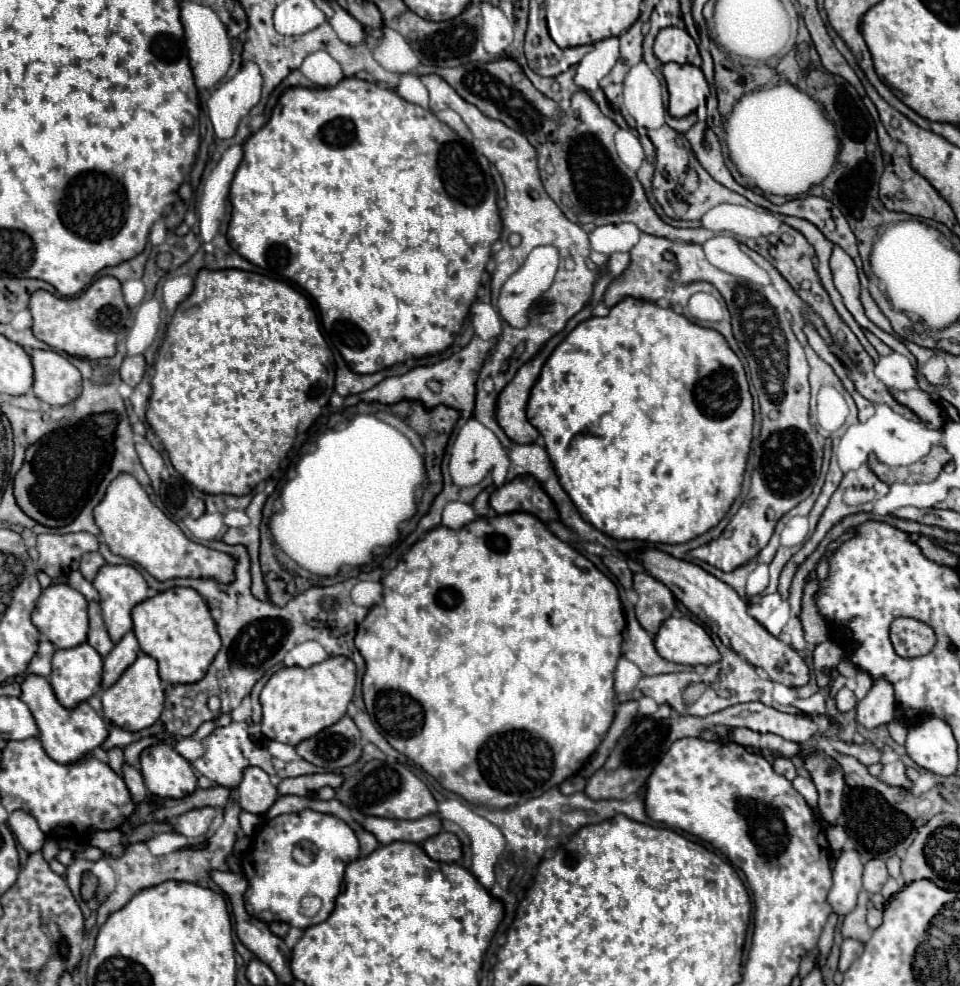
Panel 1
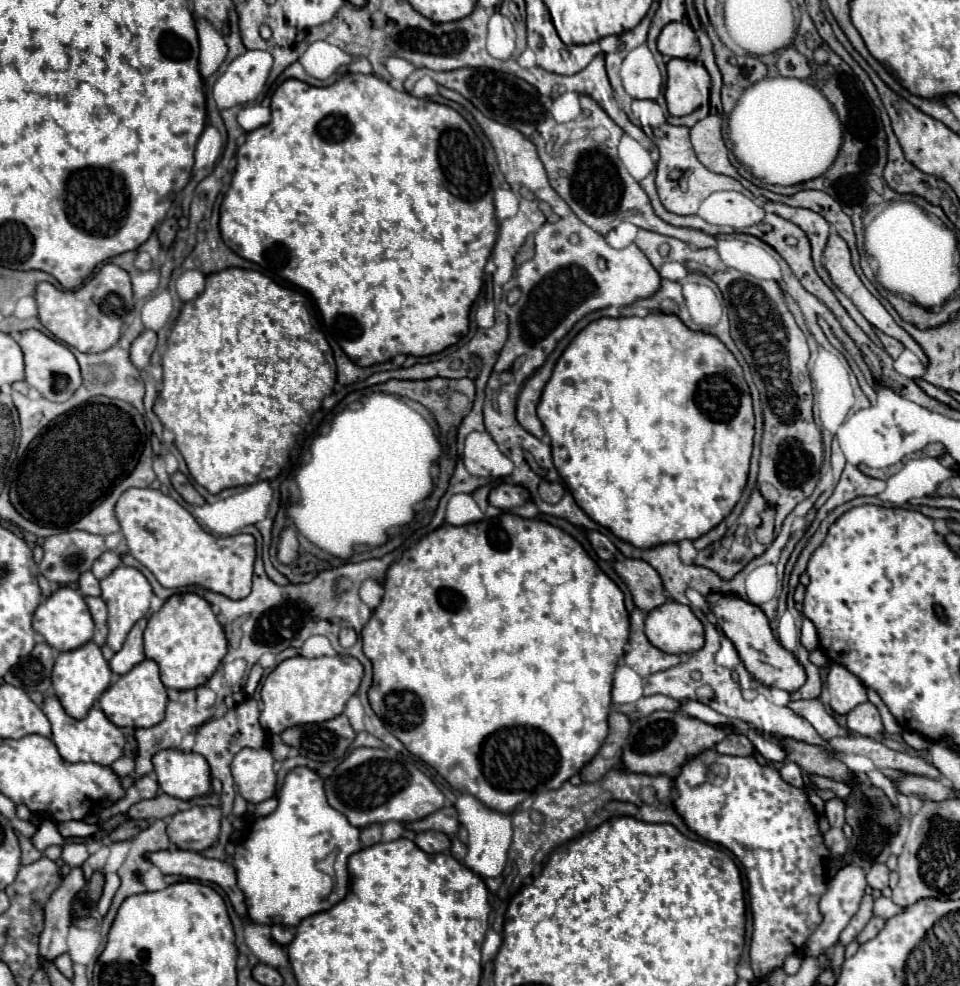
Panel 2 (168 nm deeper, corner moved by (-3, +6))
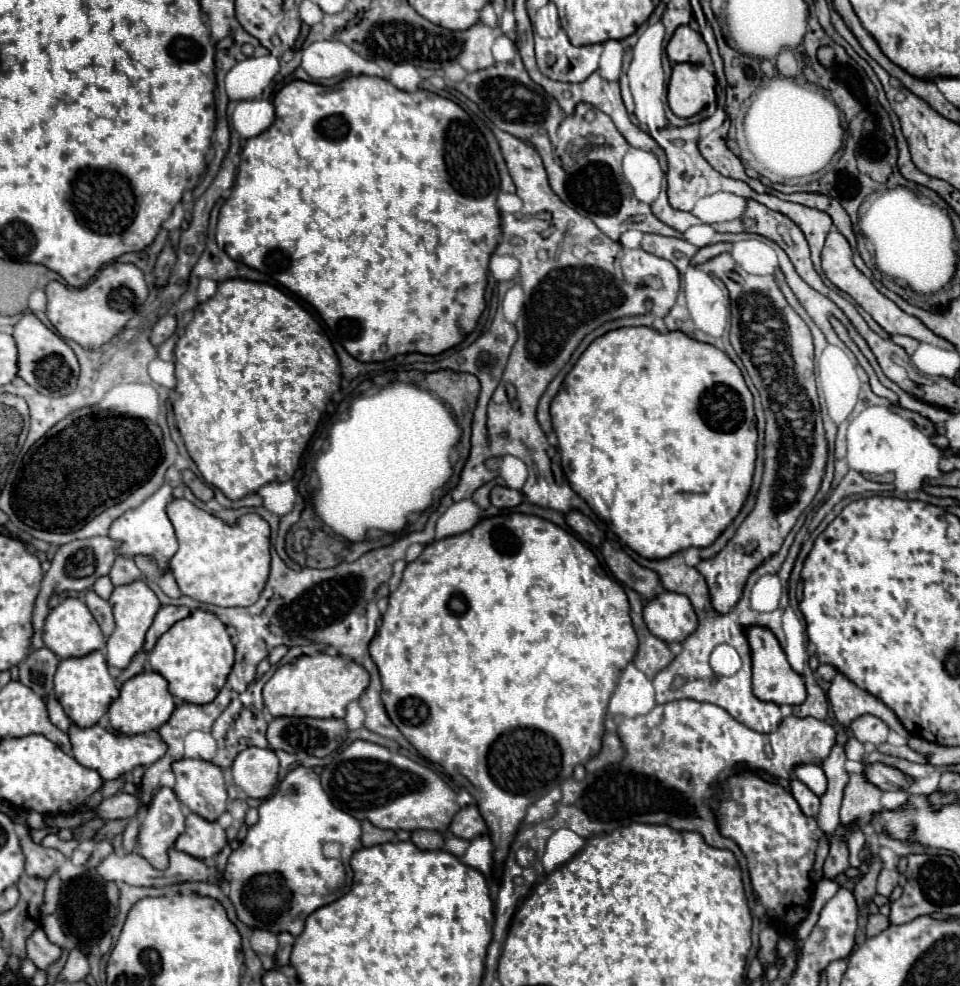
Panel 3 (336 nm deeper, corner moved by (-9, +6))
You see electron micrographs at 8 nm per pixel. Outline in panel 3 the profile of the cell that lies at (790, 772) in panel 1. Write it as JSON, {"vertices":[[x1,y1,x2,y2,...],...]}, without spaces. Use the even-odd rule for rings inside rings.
{"vertices":[[798,779,790,781,790,785,792,785,792,795,798,801,802,813,808,815,808,817,816,817,818,811,820,811,820,799]]}

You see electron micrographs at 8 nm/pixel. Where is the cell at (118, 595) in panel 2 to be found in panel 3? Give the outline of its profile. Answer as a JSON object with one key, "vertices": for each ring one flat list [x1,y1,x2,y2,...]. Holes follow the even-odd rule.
{"vertices":[[134,581,130,585,116,587,112,591,110,605,114,609,116,629,108,637,108,643,106,643,106,663,108,663,108,667,114,667,114,669,122,671,122,669,126,669,130,665,132,657,142,649,144,639,146,639,146,631,150,629,150,625,154,621,154,615,160,609,160,601,144,581]]}

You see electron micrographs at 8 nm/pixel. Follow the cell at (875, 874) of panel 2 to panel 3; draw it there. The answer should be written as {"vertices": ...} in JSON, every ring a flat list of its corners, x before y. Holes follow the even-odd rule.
{"vertices":[[882,869,880,877,878,877,878,893,880,895,890,895,894,891,894,887,898,885,900,873,898,871,890,871,890,869]]}

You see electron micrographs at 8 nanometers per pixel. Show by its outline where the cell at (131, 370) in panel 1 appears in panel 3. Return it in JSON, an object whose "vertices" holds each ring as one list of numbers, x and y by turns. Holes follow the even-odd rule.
{"vertices":[[164,315,164,317,154,325,154,331,152,331,152,337,150,337,152,345,154,345,154,347,162,345,162,343,174,333,174,329,176,329,176,317,174,317,174,315]]}

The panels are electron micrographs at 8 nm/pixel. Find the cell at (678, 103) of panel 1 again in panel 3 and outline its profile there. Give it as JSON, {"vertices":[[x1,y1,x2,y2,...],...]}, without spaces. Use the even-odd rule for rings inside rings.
{"vertices":[[678,63,668,83,668,105,678,117,692,117,716,101,716,79,702,65]]}

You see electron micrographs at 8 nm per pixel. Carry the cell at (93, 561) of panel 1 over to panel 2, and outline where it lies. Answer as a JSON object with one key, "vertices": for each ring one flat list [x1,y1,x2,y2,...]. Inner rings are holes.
{"vertices":[[106,551,106,553,102,553,102,555,94,561,92,573,94,573,96,579,104,579,112,569,116,569,116,567,120,567,120,565,122,565,122,561,120,561,118,553]]}

